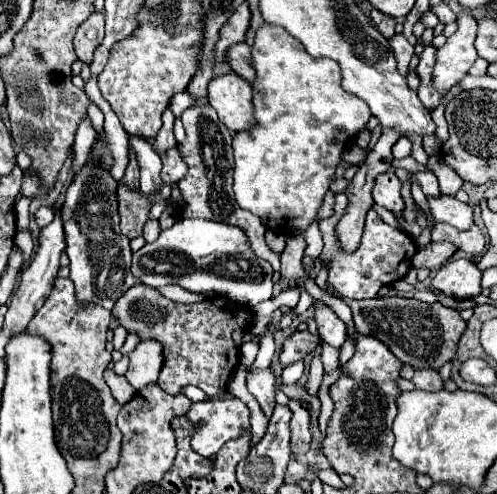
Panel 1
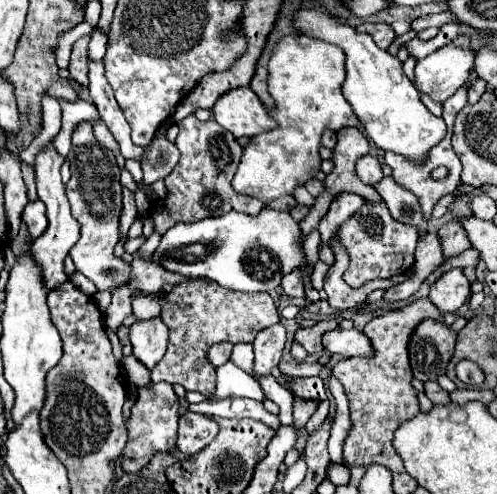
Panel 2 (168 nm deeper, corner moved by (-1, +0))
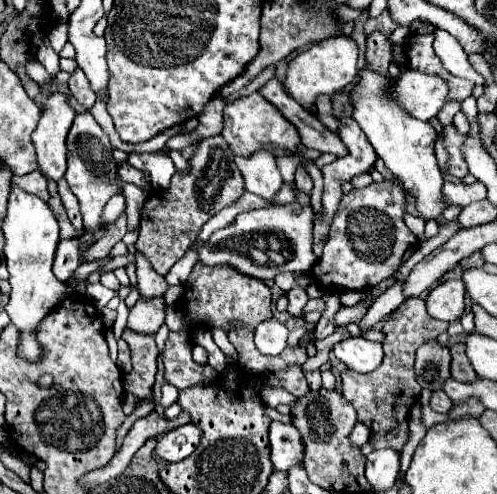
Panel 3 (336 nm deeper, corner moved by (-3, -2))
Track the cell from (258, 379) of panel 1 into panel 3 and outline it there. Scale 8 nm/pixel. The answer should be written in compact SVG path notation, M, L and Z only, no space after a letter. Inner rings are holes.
M274 318L262 322L254 332L256 348L262 354L270 354L270 356L276 356L286 348L286 338L288 338L286 326Z

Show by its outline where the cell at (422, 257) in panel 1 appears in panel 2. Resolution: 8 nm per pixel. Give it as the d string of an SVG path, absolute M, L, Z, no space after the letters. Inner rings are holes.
M456 218L438 230L438 238L440 238L444 258L458 256L470 248L470 240L466 238L466 232L462 232L462 226L458 224Z

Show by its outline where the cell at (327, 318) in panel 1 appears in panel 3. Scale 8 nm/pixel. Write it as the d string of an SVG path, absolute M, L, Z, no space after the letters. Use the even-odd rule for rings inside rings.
M362 336L346 338L334 346L334 354L346 364L346 368L360 374L368 374L376 370L382 362L382 344L370 342Z

